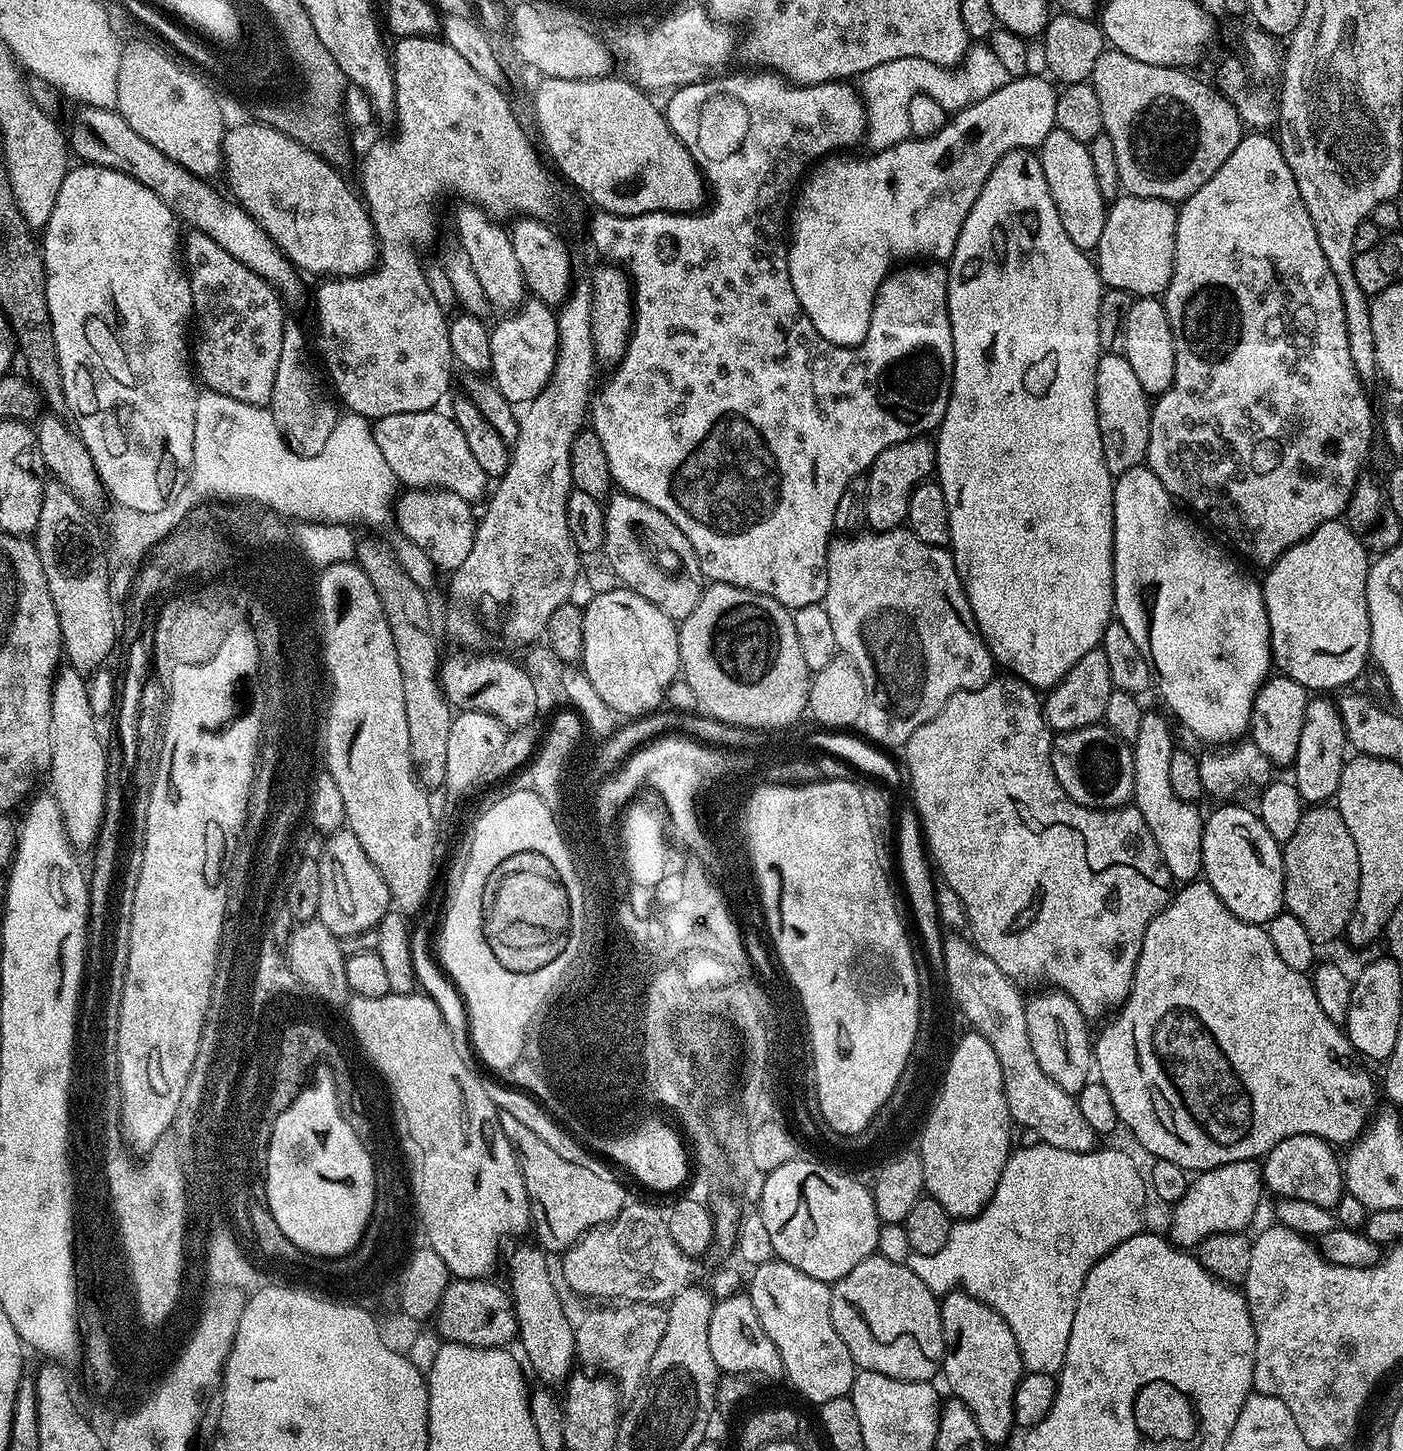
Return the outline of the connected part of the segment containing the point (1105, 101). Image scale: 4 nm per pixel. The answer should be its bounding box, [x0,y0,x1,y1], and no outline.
[1090,50,1246,202]

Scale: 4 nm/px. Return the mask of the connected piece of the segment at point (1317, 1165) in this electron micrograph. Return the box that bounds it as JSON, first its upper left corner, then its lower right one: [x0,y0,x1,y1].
[1262,1134,1346,1209]

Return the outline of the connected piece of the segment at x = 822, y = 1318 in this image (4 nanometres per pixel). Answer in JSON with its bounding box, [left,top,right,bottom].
[746,1258,858,1406]

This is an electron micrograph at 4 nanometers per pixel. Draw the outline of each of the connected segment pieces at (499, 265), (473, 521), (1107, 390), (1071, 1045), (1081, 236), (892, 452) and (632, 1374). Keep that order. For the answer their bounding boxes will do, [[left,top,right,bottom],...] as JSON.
[[455,203,526,310],[394,488,477,570],[1096,352,1152,478],[1024,990,1094,1094],[1038,127,1109,253],[865,436,935,532],[576,1302,668,1398]]

